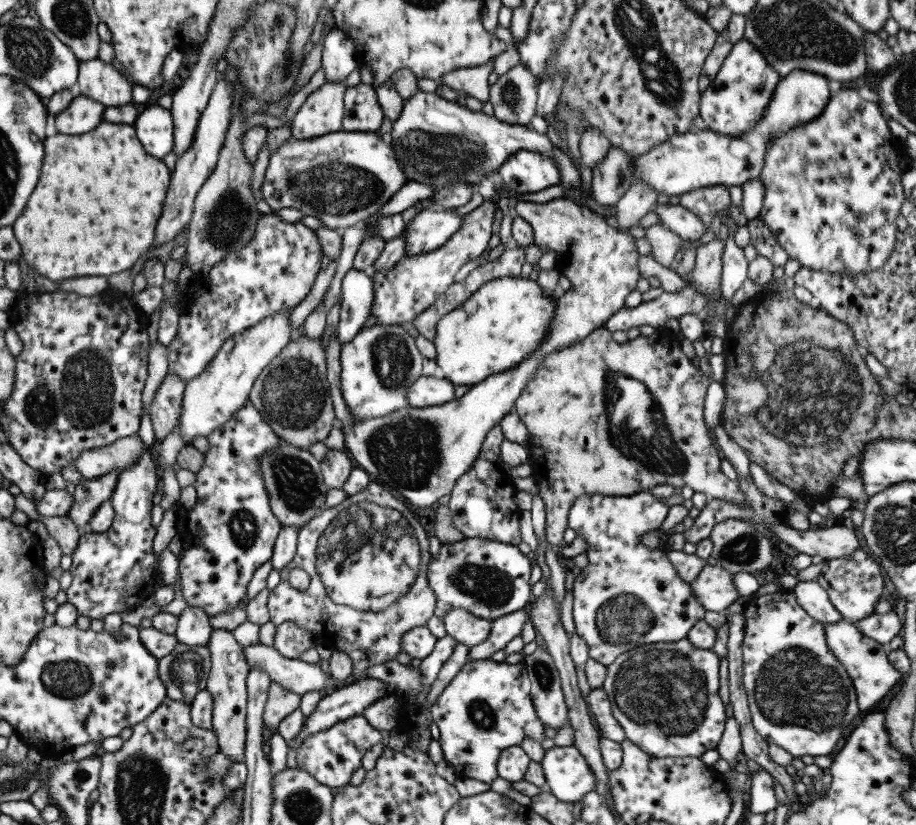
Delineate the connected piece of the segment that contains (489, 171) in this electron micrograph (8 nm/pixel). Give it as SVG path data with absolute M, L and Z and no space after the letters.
M416 90L415 94L411 94L411 97L409 97L409 99L403 100L403 107L401 107L401 113L399 113L399 117L397 117L395 121L391 122L391 132L388 133L386 137L389 140L389 144L392 146L396 159L402 164L401 170L403 170L403 176L405 176L405 182L418 182L429 186L431 189L435 191L445 186L453 186L455 184L471 184L471 186L474 186L474 185L477 186L477 184L479 184L482 178L491 179L493 178L493 176L497 175L497 168L499 168L498 166L510 154L513 154L518 150L532 150L537 154L541 154L541 156L552 158L554 165L557 167L557 169L559 169L559 175L561 175L561 180L559 180L558 186L560 186L562 189L569 190L569 191L578 190L581 193L581 196L585 198L585 200L589 200L592 198L592 191L590 189L584 190L580 186L581 180L579 180L579 172L575 170L569 157L567 157L567 154L563 152L563 150L559 149L557 146L553 145L546 133L539 134L530 126L510 125L509 123L499 122L499 120L496 120L491 116L486 116L481 111L473 112L471 110L468 110L462 104L462 102L457 102L457 101L449 102L449 100L444 100L443 98L441 98L441 96L439 96L438 92L429 93L429 92Z

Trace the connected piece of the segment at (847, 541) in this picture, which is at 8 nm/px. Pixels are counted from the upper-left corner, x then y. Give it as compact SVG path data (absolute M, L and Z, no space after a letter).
M831 522L805 532L798 532L784 524L767 528L775 538L779 538L779 541L795 549L797 553L804 553L809 557L819 555L824 561L847 558L853 554L853 550L863 548L856 529L850 528L846 523Z

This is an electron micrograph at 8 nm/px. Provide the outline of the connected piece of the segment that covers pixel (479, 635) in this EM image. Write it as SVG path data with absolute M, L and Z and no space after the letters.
M452 608L441 620L446 634L468 647L481 643L490 631L490 621L479 619L462 608Z

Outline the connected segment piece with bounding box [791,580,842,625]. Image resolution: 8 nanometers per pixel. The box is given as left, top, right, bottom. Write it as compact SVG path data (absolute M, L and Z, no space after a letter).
M815 580L797 582L791 593L797 605L817 622L826 625L842 618L829 602L827 592Z

